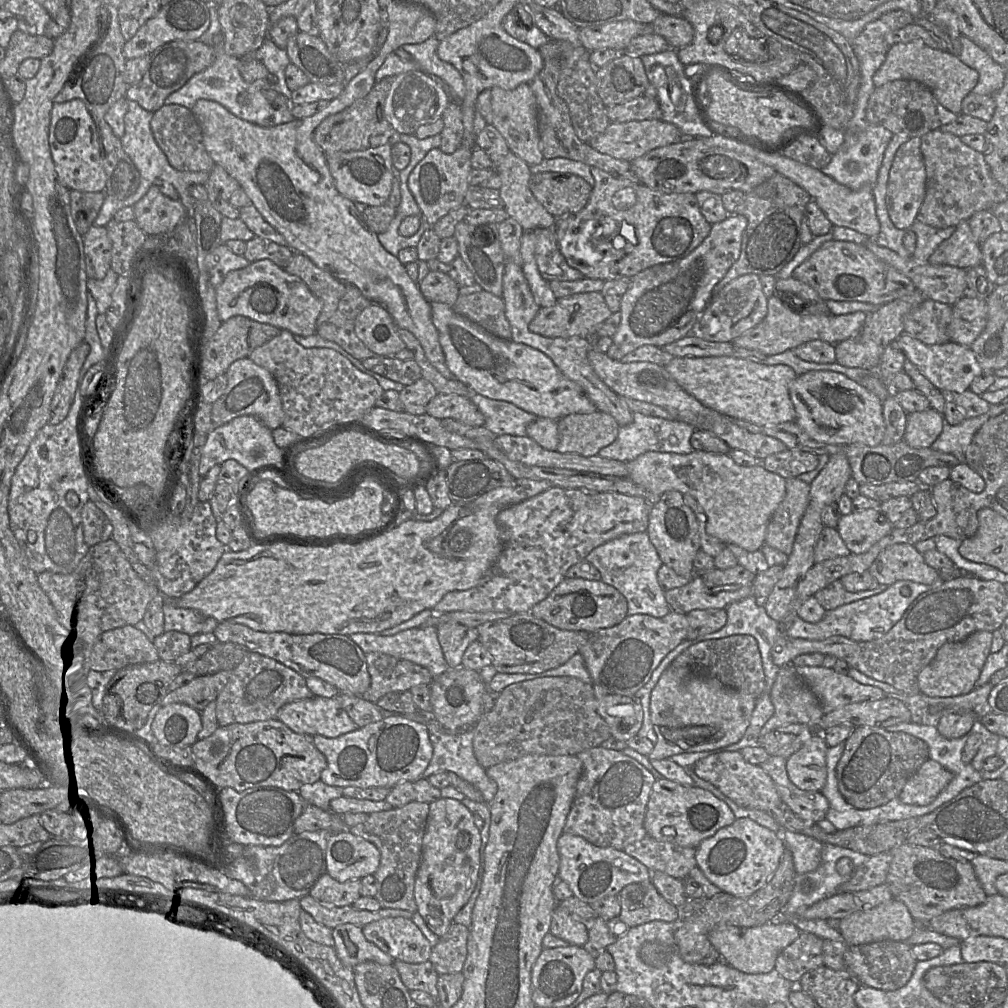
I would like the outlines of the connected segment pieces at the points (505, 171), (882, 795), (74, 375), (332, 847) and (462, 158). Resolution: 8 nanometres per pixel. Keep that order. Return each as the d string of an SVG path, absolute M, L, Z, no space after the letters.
M510 151L499 164L494 166L494 169L501 179L499 192L504 203L504 210L509 217L515 219L524 231L554 228L557 218L550 214L532 194L529 188L531 168L523 159Z
M854 727L836 767L838 789L856 809L875 808L898 798L907 781L928 759L928 745L911 734L880 727Z
M85 341L71 352L50 404L49 424L57 425L68 415L74 401L79 374L89 352L90 346Z
M349 829L333 834L326 848L327 873L339 882L362 879L376 872L380 865L380 852L371 842L352 834Z
M461 143L452 154L445 154L440 148L431 149L415 166L408 177L407 184L424 221L432 227L451 210L465 205L465 194L470 184L468 176L471 166L471 154L474 147Z

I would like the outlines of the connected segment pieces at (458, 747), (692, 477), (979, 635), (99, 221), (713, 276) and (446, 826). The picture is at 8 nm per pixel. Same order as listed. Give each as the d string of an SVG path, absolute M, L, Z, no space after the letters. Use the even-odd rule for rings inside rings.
M424 714L423 722L427 724L429 738L434 751L429 765L423 772L422 778L428 780L428 777L435 773L453 772L477 788L483 796L484 803L490 804L496 796L498 787L496 782L488 777L486 769L476 760L472 746L472 730L453 734L444 730L439 723L432 719L430 714Z
M694 450L690 454L646 452L627 462L628 478L645 491L645 499L653 506L662 494L668 491L693 496L703 510L706 532L719 539L724 545L735 544L746 551L760 550L765 544L768 524L786 495L786 479L770 472L761 463L741 466L727 454Z
M977 631L959 642L943 644L934 659L918 675L921 694L929 697L954 697L970 693L991 653L992 632Z
M128 100L128 110L124 117L125 133L121 138L123 150L130 157L140 174L140 184L137 191L126 199L117 199L112 196L105 196L101 210L93 222L93 225L106 227L110 220L113 219L115 213L125 207L133 207L154 185L156 179L164 180L170 183L178 192L179 200L187 208L190 215L195 200L189 193L189 187L195 184L204 185L210 176L209 172L190 172L178 171L174 169L168 162L166 155L158 146L151 130L151 120L153 113L143 109L138 103Z
M729 214L725 220L712 224L709 235L687 256L649 267L632 276L621 298L621 322L612 336L612 344L606 355L620 361L626 354L643 345L662 348L690 335L711 300L714 287L739 258L746 227L745 216Z
M440 798L429 803L427 826L423 837L422 855L417 871L414 895L418 912L430 930L442 937L453 923L455 915L468 903L477 883L480 870L481 830L473 819L473 814L460 801Z

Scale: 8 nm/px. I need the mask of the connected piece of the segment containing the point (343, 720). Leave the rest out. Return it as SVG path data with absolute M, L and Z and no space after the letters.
M313 696L282 706L277 717L296 733L336 738L359 727L337 697Z

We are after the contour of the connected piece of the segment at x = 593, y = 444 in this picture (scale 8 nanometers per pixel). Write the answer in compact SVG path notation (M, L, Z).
M596 410L590 414L570 414L558 420L559 444L556 451L574 453L584 457L595 456L617 437L619 425L609 414Z

